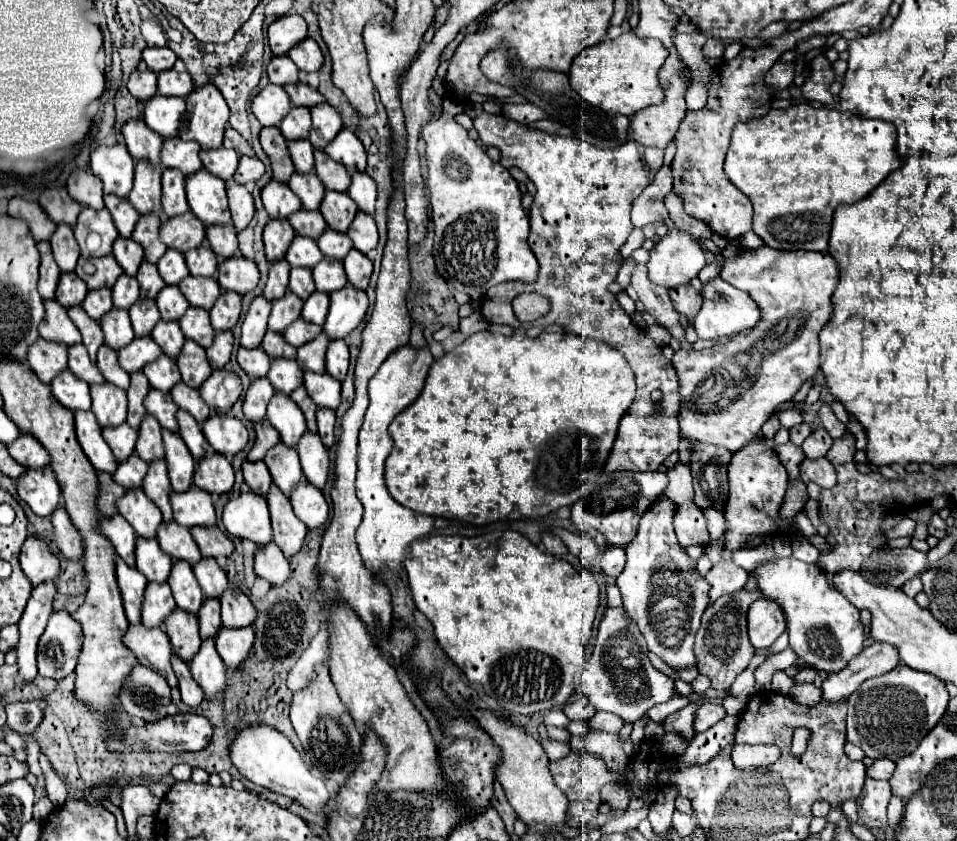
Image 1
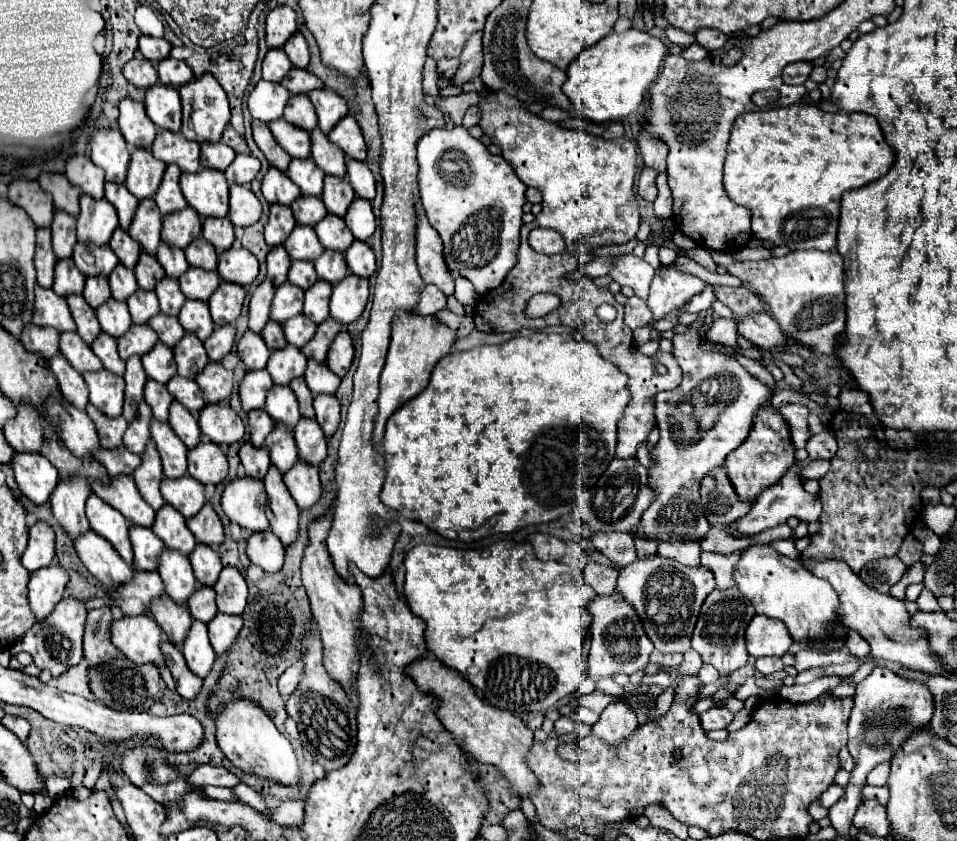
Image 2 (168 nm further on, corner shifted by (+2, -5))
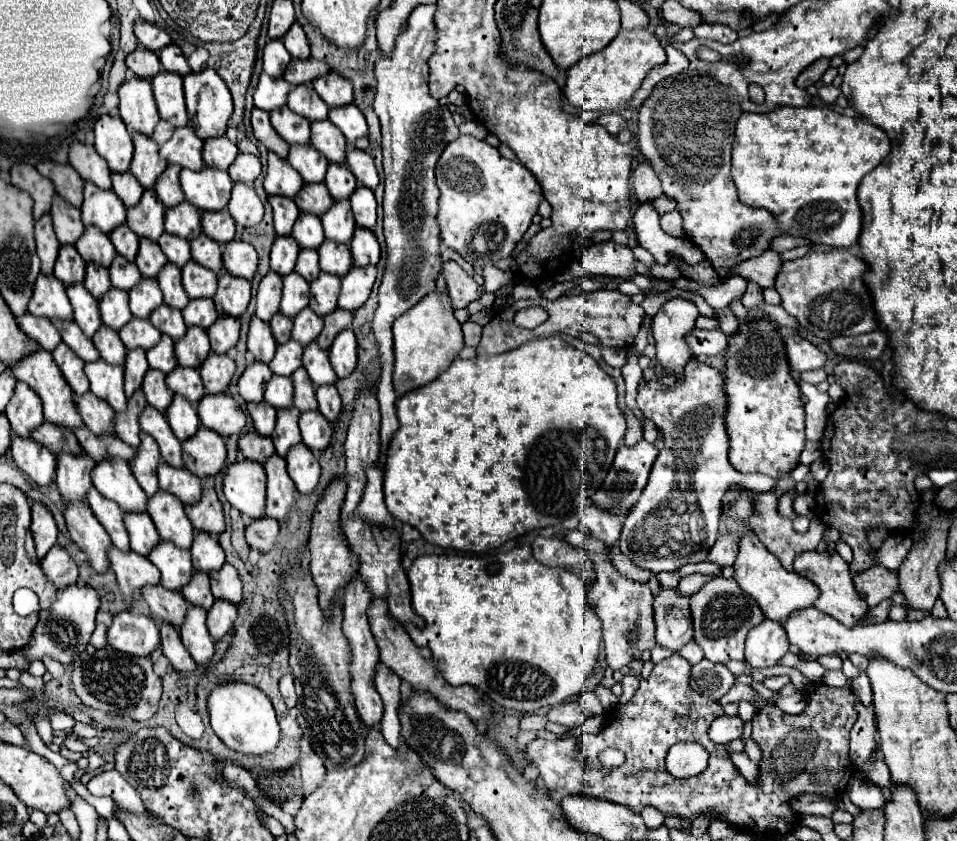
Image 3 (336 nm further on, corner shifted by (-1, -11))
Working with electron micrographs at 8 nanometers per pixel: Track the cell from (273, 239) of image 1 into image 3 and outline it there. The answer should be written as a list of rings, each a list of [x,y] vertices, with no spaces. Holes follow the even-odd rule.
[[[268,195],[268,201],[274,209],[274,229],[276,235],[290,235],[292,227],[300,215],[300,209],[296,207],[296,203],[290,197],[284,195]]]

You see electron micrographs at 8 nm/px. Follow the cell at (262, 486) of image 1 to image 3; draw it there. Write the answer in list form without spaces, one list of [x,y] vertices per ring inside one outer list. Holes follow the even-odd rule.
[[[250,431],[250,433],[244,433],[238,441],[238,447],[242,449],[244,457],[252,459],[252,461],[258,461],[258,463],[264,463],[268,459],[268,455],[274,453],[274,443],[270,437],[262,437],[260,433],[256,431]]]

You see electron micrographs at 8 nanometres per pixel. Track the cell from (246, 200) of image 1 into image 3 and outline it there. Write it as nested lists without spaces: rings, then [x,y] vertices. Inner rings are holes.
[[[236,183],[232,189],[232,197],[228,203],[228,211],[234,217],[238,225],[244,227],[254,227],[256,223],[262,221],[264,215],[264,205],[260,197],[256,195],[252,185],[246,183]]]

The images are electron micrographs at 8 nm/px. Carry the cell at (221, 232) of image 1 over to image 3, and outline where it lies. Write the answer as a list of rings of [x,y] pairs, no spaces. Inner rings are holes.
[[[226,209],[200,211],[200,223],[202,223],[202,231],[210,239],[216,239],[218,243],[228,243],[230,239],[234,239],[234,219]]]

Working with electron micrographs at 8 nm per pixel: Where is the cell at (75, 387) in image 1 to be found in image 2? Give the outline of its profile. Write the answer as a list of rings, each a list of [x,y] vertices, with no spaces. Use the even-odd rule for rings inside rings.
[[[55,355],[51,361],[51,371],[57,377],[59,389],[63,393],[63,397],[77,409],[85,411],[87,403],[89,403],[89,395],[87,395],[87,385],[83,381],[83,377],[65,361],[61,359],[61,355]]]

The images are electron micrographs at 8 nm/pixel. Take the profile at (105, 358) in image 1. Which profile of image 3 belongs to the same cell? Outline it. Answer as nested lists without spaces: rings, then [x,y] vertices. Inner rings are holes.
[[[102,325],[94,337],[92,337],[96,349],[100,351],[100,357],[108,363],[116,363],[116,365],[124,365],[126,359],[126,347],[118,337],[118,331],[112,331],[110,327]]]

